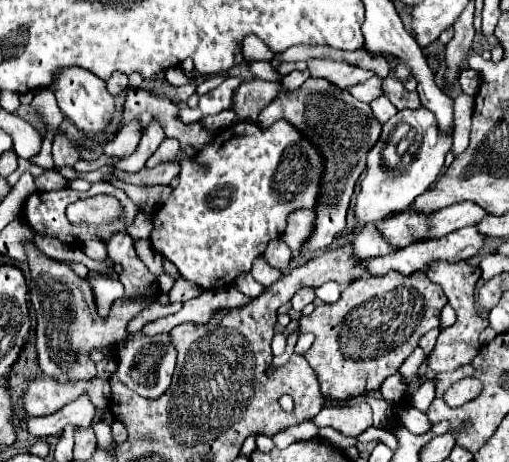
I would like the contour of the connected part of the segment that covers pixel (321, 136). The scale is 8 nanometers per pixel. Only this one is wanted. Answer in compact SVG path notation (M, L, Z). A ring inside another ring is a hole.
M310 77L296 91L280 93L272 103L268 103L262 109L256 123L260 127L268 127L272 121L278 121L278 119L288 119L298 129L304 129L316 145L318 143L322 145L322 153L328 161L328 169L324 173L326 185L324 185L324 193L320 195L320 207L318 207L320 213L316 219L318 235L312 233L312 241L308 241L308 251L324 249L332 241L316 241L316 237L324 237L324 225L328 227L328 231L334 231L336 235L340 235L340 231L344 229L346 211L348 211L348 203L350 203L354 185L366 167L366 153L378 141L382 125L374 119L370 105L358 101L346 89L340 89L332 83L328 83L326 79L314 79L314 77ZM328 173L332 177L326 177Z

